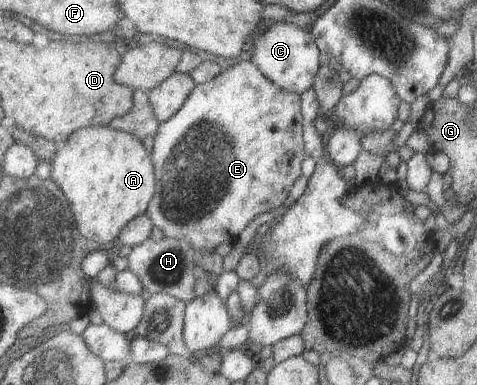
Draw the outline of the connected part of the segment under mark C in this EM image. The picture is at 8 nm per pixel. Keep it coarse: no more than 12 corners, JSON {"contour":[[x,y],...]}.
{"contour":[[273,23],[249,46],[260,70],[302,94],[314,86],[320,47],[311,30]]}

